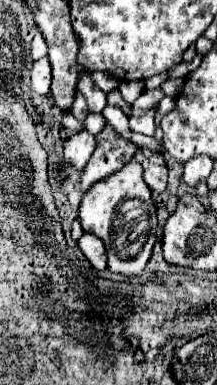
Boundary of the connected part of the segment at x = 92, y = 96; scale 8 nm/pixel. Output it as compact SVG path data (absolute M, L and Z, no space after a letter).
M85 71L83 75L85 75L85 77L79 81L77 91L81 91L83 97L87 99L89 111L93 111L93 113L101 113L101 111L105 109L105 105L107 105L107 101L105 101L105 93L91 81L89 71Z

